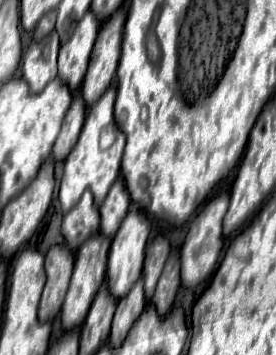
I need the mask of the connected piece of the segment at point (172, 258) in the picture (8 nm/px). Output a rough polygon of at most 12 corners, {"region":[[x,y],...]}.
{"region":[[171,253],[157,283],[153,305],[171,311],[179,283],[179,255]]}

